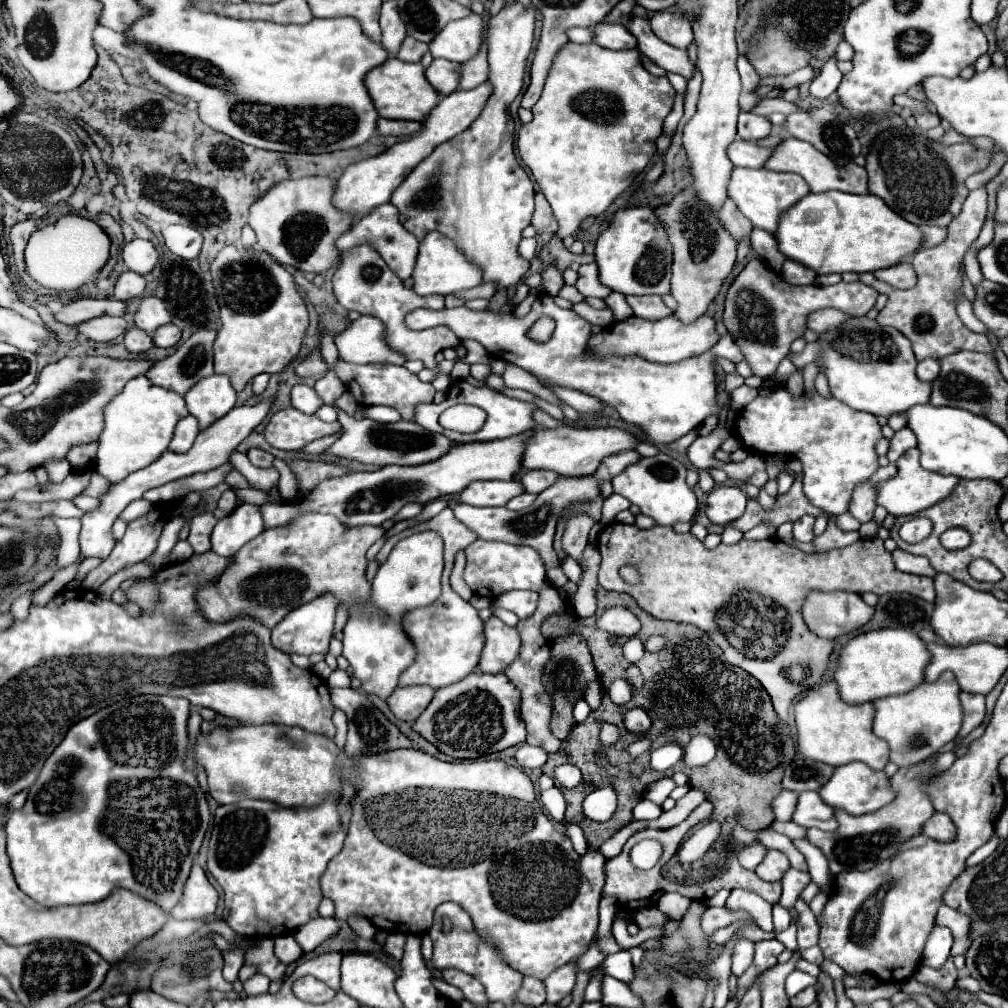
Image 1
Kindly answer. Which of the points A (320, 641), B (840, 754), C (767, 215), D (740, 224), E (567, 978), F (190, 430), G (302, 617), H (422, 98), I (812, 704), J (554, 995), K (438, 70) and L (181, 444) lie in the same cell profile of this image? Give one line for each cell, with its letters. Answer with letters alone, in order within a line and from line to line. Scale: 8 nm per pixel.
A G
B I
C
D
E J
F L
H
K

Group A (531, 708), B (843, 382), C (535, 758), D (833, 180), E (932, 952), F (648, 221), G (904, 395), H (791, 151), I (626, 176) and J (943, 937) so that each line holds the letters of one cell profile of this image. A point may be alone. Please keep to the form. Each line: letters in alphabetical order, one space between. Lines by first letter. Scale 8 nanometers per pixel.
A
B G
C
D H
E J
F
I

